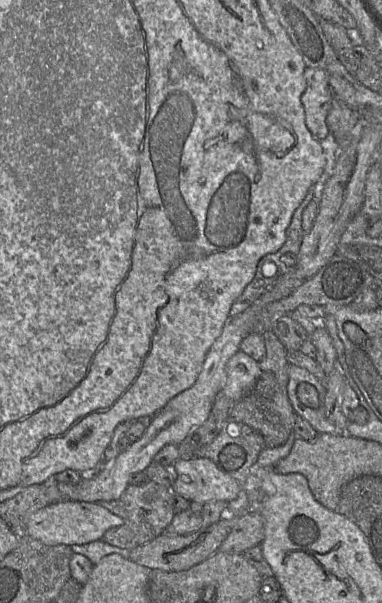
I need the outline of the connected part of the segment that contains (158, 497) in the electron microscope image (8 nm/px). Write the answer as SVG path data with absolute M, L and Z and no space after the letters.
M148 480L143 485L129 484L119 499L97 501L96 503L121 517L124 521L123 525L108 529L101 540L122 549L132 550L166 532L175 516L173 494L167 487Z

